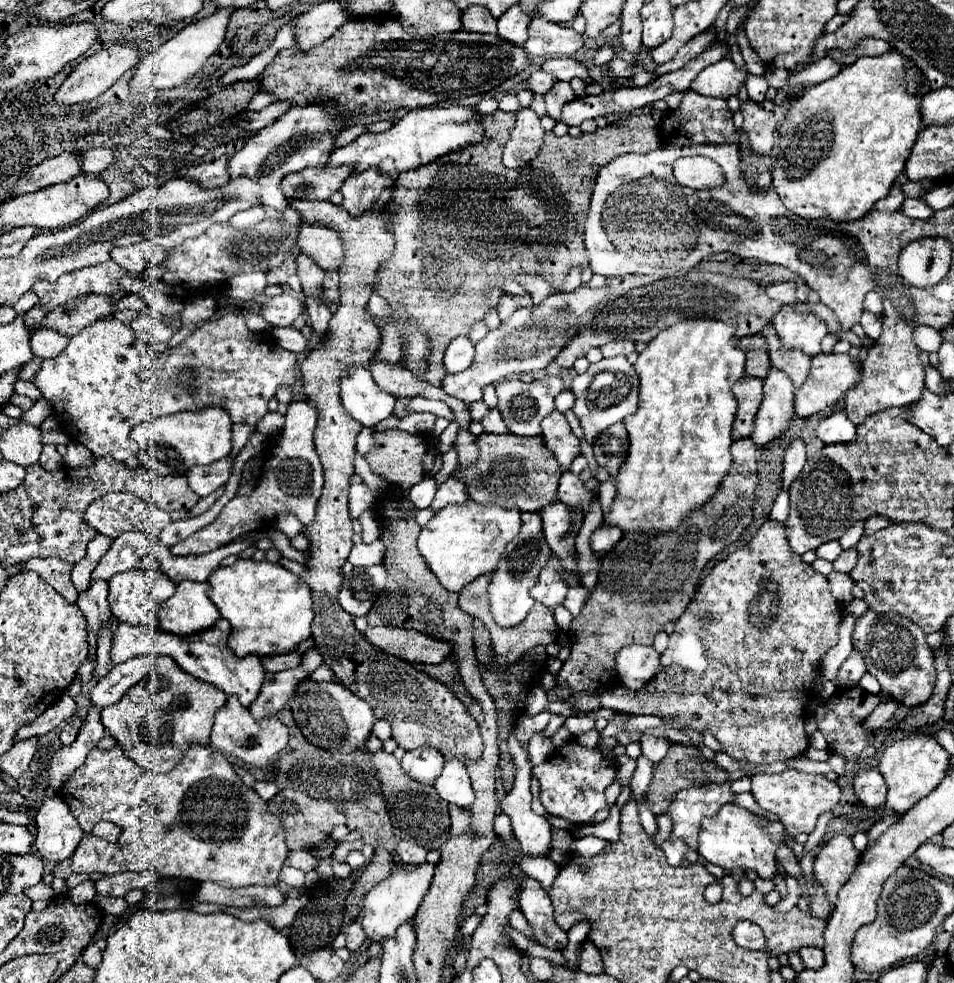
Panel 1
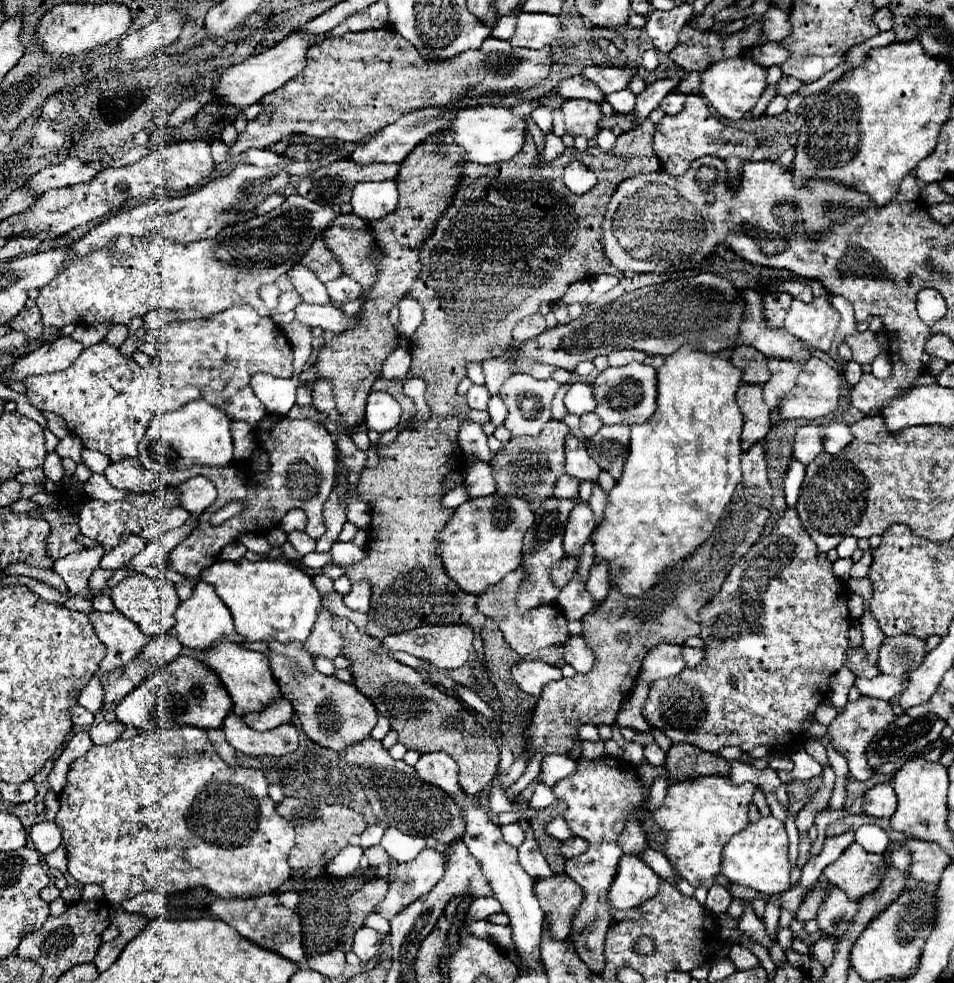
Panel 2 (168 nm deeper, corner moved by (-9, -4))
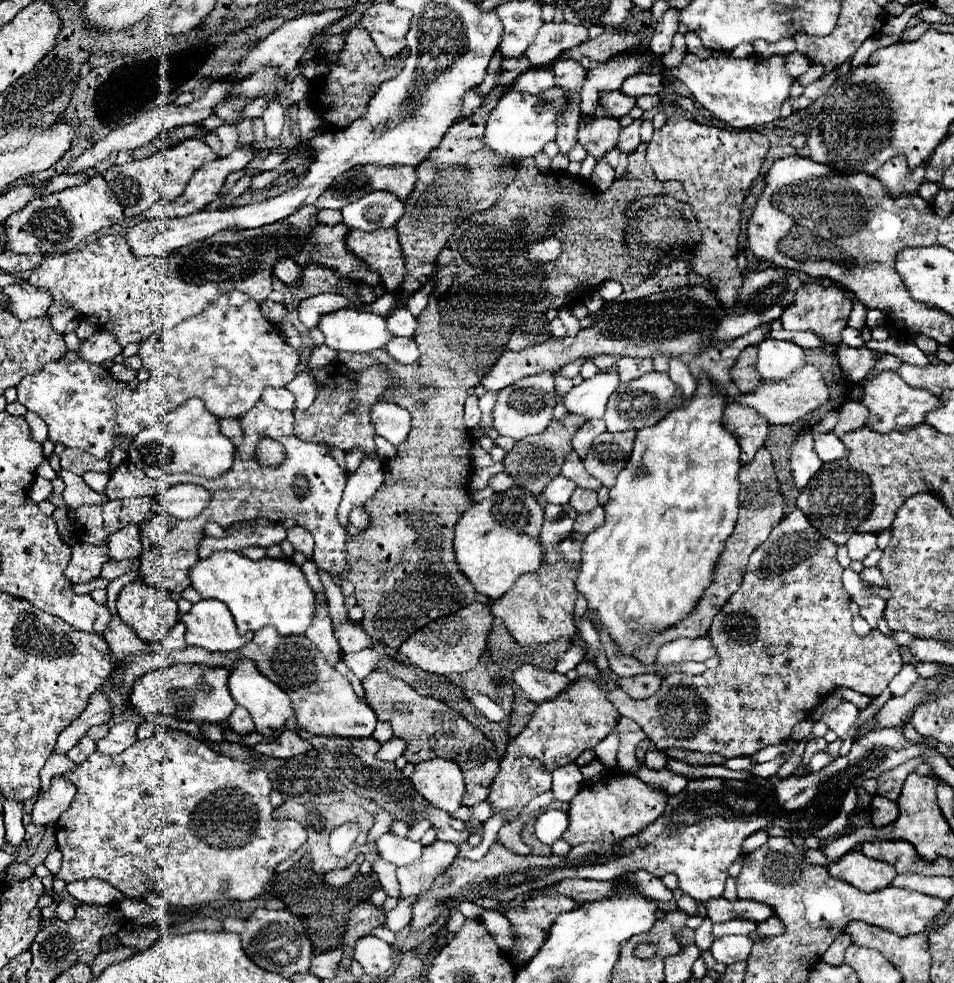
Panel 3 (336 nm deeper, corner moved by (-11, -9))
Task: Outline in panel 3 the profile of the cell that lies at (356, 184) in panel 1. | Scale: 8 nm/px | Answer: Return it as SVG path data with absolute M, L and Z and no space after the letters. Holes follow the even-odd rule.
M367 193L359 201L345 205L341 209L343 223L349 229L361 231L375 231L375 229L389 229L395 227L403 215L403 201L399 201L393 193Z

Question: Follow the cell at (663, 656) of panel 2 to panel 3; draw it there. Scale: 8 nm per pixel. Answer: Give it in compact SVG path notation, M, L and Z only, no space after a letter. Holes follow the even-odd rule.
M697 637L697 639L675 639L671 643L665 643L659 649L657 663L681 663L681 661L705 661L715 655L715 645L711 645L709 637Z

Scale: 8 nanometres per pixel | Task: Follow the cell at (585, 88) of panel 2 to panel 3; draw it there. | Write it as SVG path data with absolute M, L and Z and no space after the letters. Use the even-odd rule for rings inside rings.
M621 91L603 93L601 97L603 97L603 99L601 99L603 109L605 109L611 117L615 117L615 119L619 119L619 117L627 115L627 113L635 107L635 103L637 103L637 99L635 99L635 97L627 97L627 95L625 95L625 93L621 93Z

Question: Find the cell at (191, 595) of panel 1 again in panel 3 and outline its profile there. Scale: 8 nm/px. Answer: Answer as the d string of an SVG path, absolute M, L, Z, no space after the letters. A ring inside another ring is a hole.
M201 599L193 609L181 615L185 623L185 641L207 651L237 651L253 635L239 635L231 611L215 599Z

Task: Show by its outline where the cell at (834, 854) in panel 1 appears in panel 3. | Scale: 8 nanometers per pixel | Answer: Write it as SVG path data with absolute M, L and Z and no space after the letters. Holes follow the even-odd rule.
M849 851L827 869L835 879L843 879L861 891L877 891L889 887L897 875L893 865L869 859L861 851Z

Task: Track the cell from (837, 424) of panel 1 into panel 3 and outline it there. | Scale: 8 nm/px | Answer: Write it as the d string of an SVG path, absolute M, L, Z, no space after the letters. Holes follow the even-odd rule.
M821 433L821 435L815 435L815 453L825 463L835 461L843 457L845 445L839 441L839 437L835 437L835 433Z

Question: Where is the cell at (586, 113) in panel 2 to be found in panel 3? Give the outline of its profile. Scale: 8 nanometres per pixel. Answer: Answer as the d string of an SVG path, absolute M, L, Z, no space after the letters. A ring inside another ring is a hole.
M609 117L591 119L579 125L579 143L585 147L589 155L595 157L595 161L599 161L607 151L611 151L617 145L619 131L621 125L617 119L609 119Z

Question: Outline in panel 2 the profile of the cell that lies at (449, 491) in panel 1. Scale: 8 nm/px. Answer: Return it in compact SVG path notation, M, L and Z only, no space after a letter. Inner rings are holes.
M475 462L467 470L467 486L469 486L469 498L483 498L495 492L495 482L491 474L491 466L487 462Z

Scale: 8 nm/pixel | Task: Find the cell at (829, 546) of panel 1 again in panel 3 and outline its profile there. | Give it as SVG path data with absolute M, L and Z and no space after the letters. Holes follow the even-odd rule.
M855 533L847 541L849 557L855 561L863 561L873 549L877 549L877 535L875 533Z

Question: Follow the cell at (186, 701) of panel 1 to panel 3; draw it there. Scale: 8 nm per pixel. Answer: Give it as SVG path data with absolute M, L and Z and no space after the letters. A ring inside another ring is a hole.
M171 665L139 677L131 693L131 705L141 717L149 717L153 713L167 713L197 723L225 721L231 715L231 709L235 709L233 697L227 689L227 679L229 679L229 669L225 667Z

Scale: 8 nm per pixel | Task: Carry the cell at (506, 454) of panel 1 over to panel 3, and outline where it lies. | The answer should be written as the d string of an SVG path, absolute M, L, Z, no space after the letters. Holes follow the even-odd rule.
M567 413L563 421L551 419L551 425L547 427L547 431L539 433L539 435L531 435L527 439L521 439L519 443L515 443L515 447L507 453L505 457L505 471L515 479L515 483L519 487L523 487L527 493L531 495L539 495L547 483L561 473L561 465L565 461L565 455L571 451L571 437L575 435L575 431L585 423L585 417L579 417L575 413Z

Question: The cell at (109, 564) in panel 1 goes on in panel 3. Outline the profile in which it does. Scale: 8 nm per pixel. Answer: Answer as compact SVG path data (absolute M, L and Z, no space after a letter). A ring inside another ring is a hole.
M129 523L121 531L113 533L111 537L107 537L107 547L109 547L111 559L115 559L115 561L137 559L141 555L139 527L135 523Z

